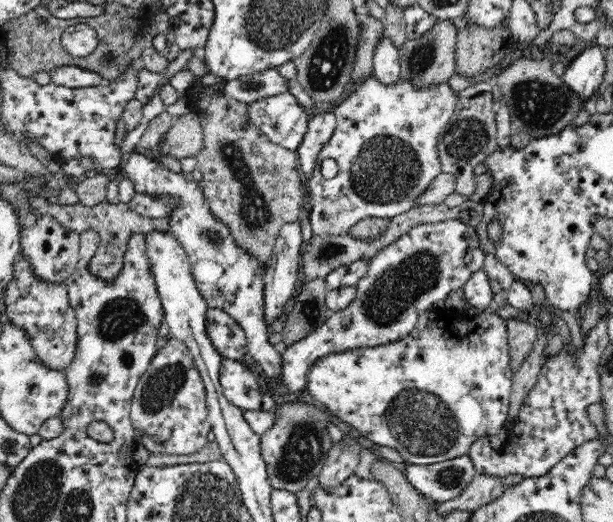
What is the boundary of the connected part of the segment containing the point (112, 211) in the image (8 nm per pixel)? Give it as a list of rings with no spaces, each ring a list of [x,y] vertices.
[[[34,197],[32,206],[38,212],[55,217],[57,222],[65,228],[77,231],[78,233],[82,233],[87,229],[97,231],[100,236],[100,245],[96,253],[89,259],[87,270],[93,278],[102,280],[103,282],[110,282],[111,284],[117,280],[117,276],[124,269],[124,256],[126,255],[128,241],[133,233],[149,234],[149,232],[166,232],[167,234],[172,234],[168,217],[146,217],[135,213],[129,205],[124,203],[108,204],[108,202],[105,202],[95,207],[85,207],[79,203],[74,206],[60,206],[58,204],[49,204],[46,198]]]

